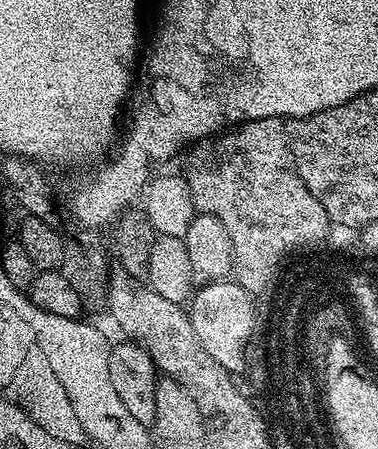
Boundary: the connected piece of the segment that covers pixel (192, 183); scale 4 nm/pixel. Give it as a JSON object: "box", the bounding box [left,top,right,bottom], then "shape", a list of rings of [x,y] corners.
{"box":[185,117,333,292],"shape":[[[266,117],[256,121],[244,121],[243,124],[220,132],[214,137],[194,142],[187,155],[185,180],[189,195],[199,213],[208,213],[221,219],[225,231],[229,231],[229,243],[233,243],[233,277],[241,287],[245,287],[246,292],[259,289],[259,285],[263,285],[263,281],[271,277],[275,261],[279,261],[279,257],[283,257],[283,253],[287,253],[291,245],[315,241],[315,237],[324,237],[323,229],[333,229],[325,207],[321,207],[321,203],[313,199],[309,187],[305,187],[305,183],[299,178],[287,142],[287,131],[280,118]]]}

